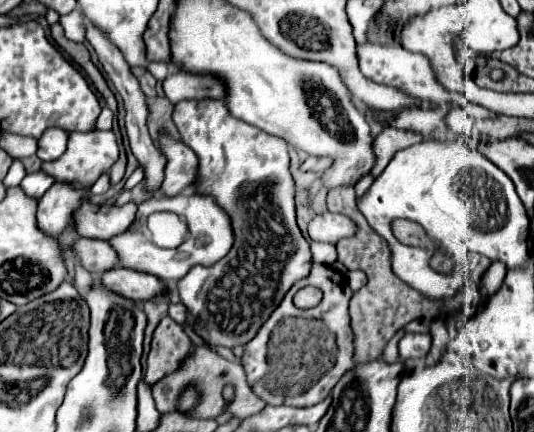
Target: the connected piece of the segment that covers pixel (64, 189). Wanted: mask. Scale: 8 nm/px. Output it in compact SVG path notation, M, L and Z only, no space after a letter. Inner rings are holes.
M54 183L40 199L36 221L38 227L44 229L48 237L58 237L70 225L70 213L80 205L80 197L86 191L74 189L68 183Z

